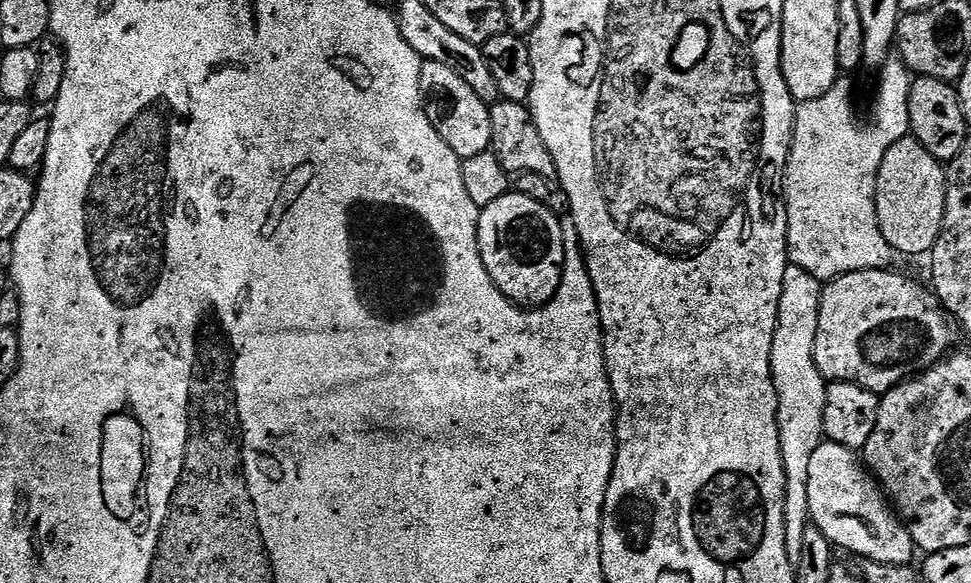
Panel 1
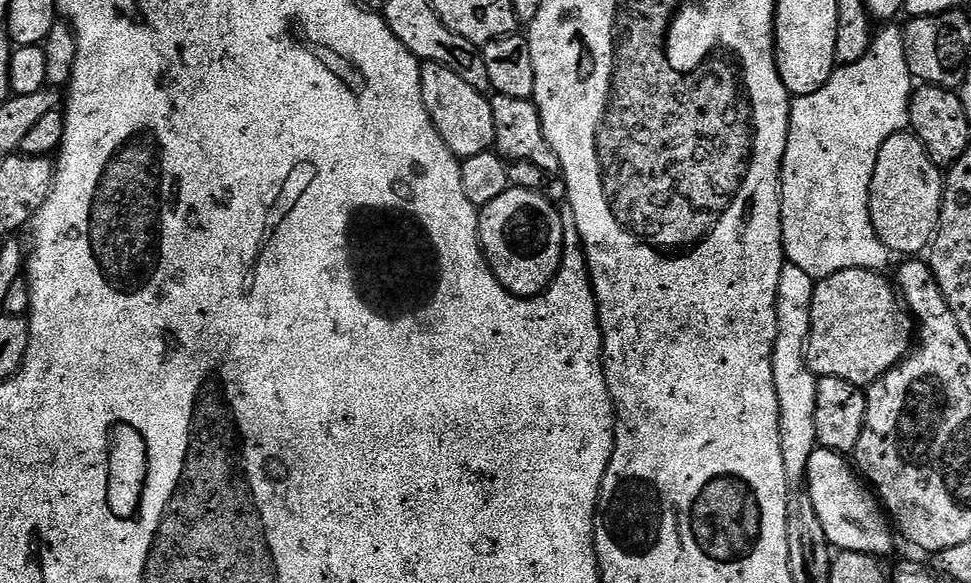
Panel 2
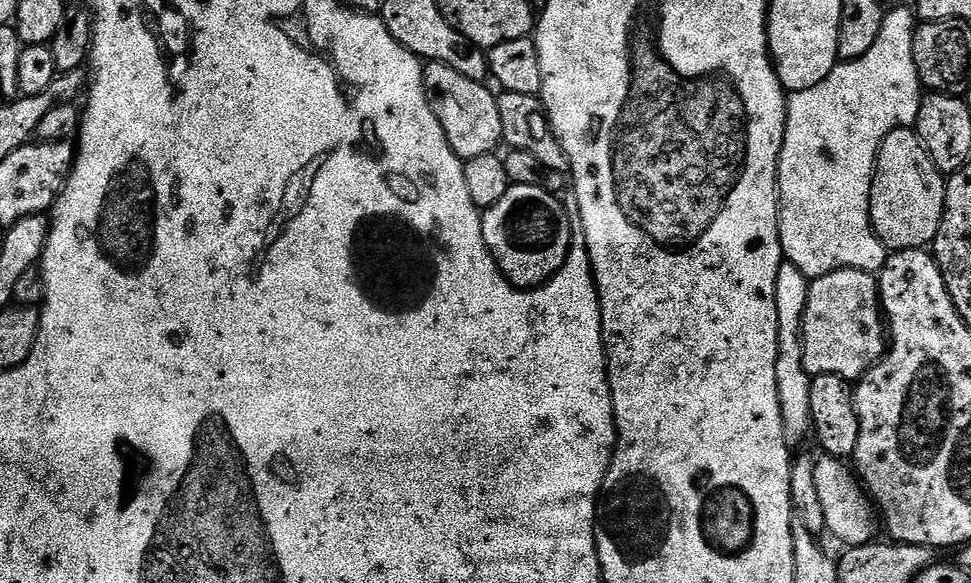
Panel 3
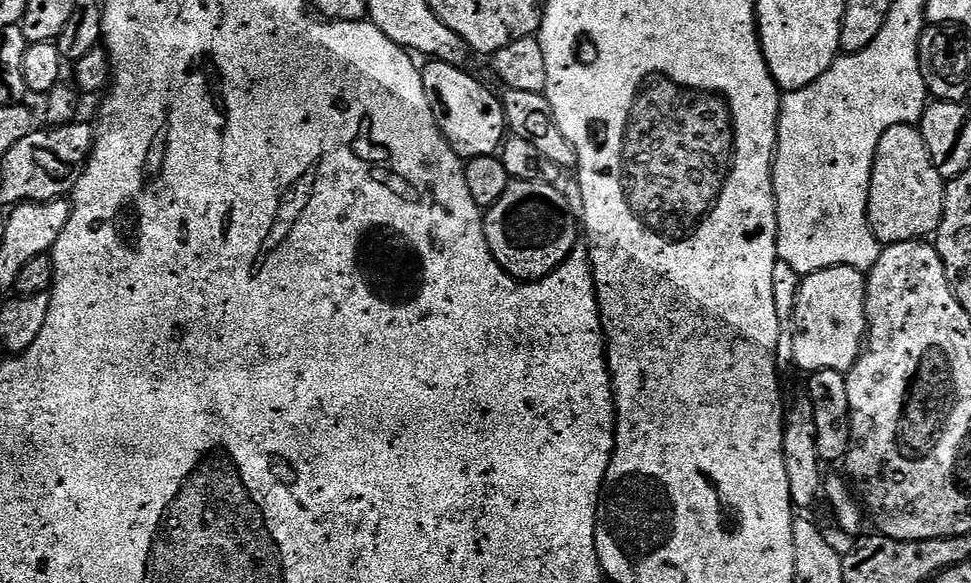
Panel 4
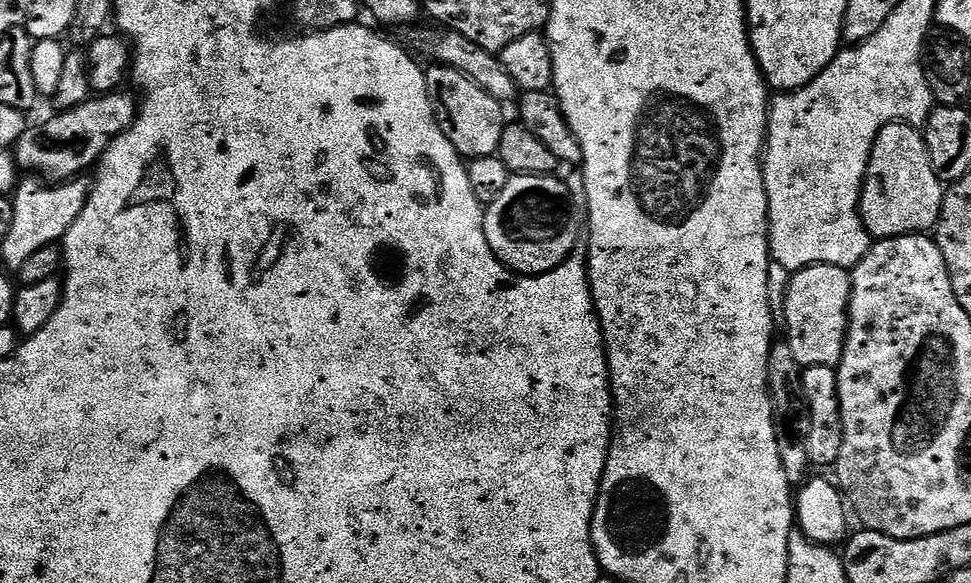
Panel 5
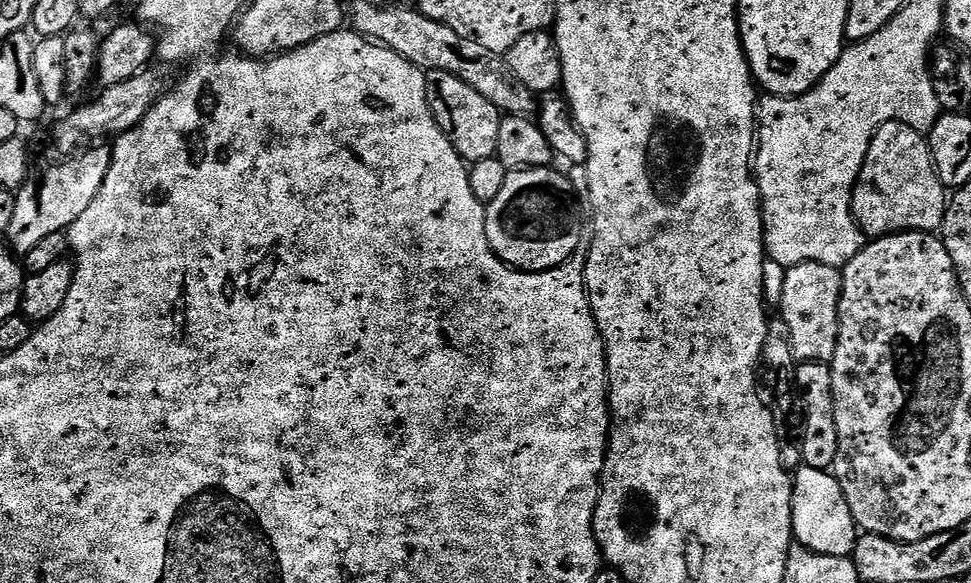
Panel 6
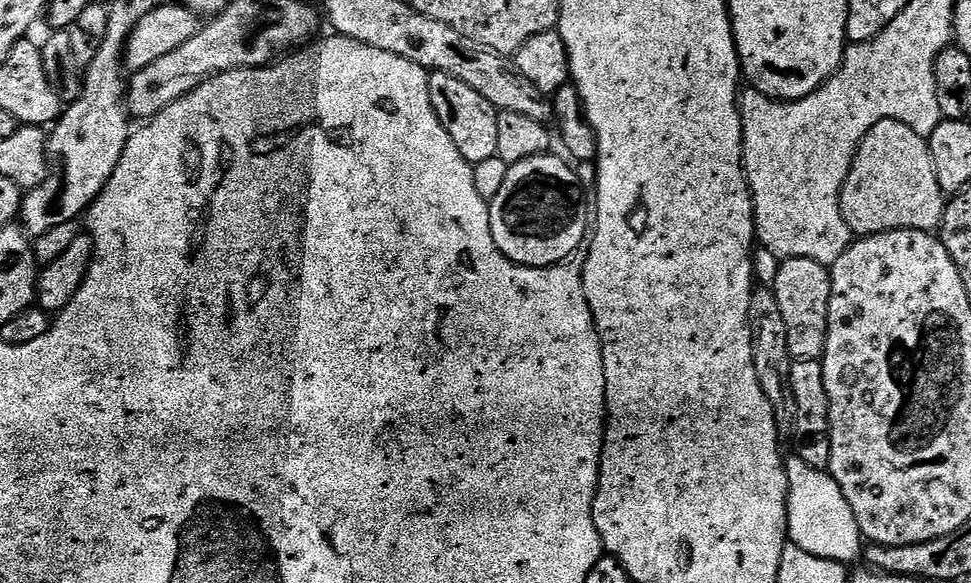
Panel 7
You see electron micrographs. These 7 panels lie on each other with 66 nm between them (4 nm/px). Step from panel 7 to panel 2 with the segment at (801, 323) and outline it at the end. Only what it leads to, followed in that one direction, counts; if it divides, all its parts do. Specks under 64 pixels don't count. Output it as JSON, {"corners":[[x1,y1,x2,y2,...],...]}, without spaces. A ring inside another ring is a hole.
{"corners":[[842,270,838,274,830,274,826,279,817,283,812,295,812,329,808,335,808,347,806,355,808,358,808,368,817,378,842,378,846,382,856,384,862,389,867,389,868,385,875,380,881,380,891,368,895,368,914,347,914,317,908,311,899,291,894,287,893,281,884,277,880,272,870,270]]}

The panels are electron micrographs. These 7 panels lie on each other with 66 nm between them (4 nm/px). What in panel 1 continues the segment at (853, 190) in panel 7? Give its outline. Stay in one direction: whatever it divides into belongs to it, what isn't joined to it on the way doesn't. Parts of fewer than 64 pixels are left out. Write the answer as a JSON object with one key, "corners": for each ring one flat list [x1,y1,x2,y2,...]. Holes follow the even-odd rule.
{"corners":[[909,134,886,150,882,166,878,166,876,209,882,238,890,242,893,253,920,256,923,252,924,255,931,253,932,247,939,244,947,185,945,165,936,160,915,136]]}

